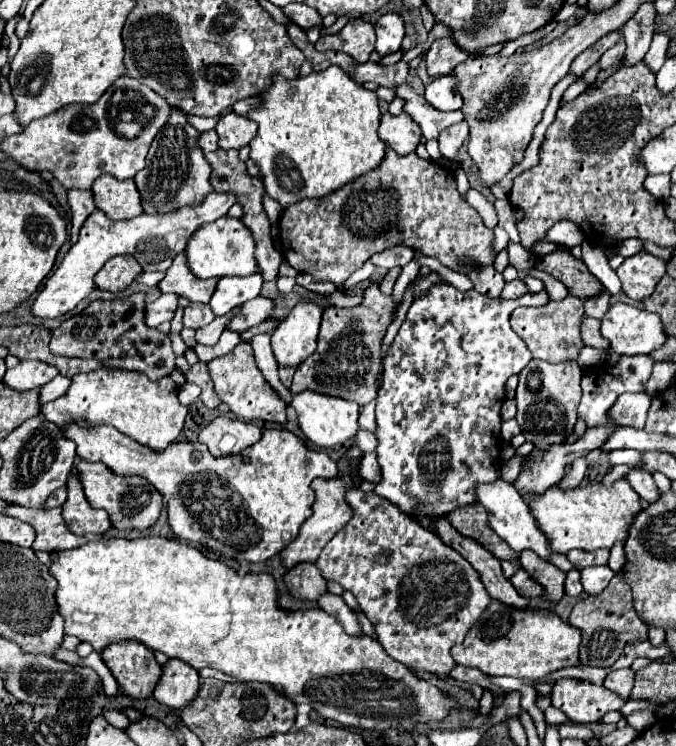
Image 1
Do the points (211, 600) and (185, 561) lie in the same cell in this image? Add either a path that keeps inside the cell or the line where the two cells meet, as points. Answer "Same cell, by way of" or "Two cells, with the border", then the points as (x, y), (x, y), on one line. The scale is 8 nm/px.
Same cell, by way of (199, 581)

